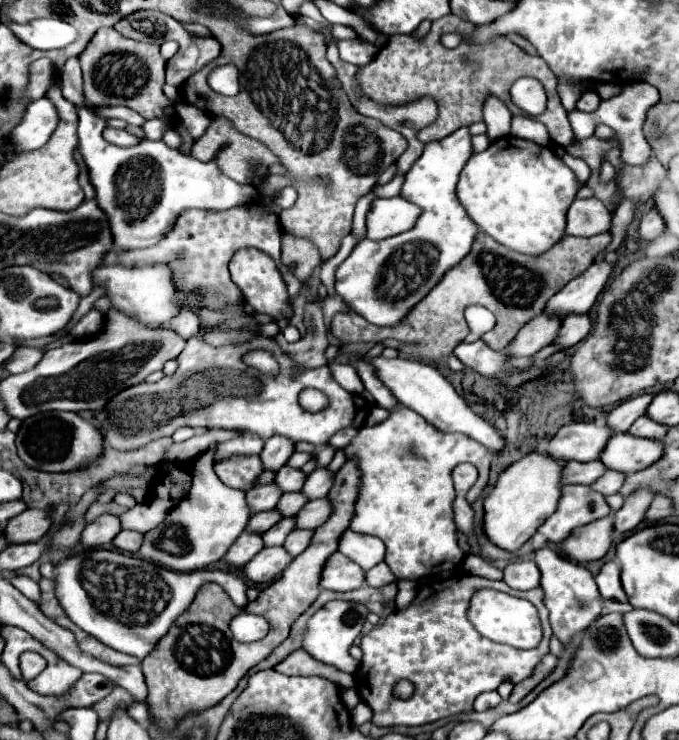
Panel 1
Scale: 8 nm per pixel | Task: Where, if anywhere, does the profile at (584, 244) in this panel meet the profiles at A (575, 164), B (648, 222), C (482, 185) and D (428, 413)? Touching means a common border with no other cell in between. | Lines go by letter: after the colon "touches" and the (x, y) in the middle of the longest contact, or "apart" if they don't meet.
A: apart
B: apart
C: touches (516, 250)
D: touches (428, 361)

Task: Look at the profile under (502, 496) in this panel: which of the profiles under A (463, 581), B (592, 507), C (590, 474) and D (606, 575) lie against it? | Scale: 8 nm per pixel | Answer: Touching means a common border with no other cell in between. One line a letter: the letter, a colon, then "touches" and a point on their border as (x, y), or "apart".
A: apart
B: touches (552, 512)
C: touches (562, 472)
D: apart

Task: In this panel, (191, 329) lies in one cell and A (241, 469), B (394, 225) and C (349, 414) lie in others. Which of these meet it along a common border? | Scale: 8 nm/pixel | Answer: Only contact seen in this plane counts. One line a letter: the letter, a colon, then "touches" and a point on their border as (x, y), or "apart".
A: apart
B: apart
C: touches (196, 334)

